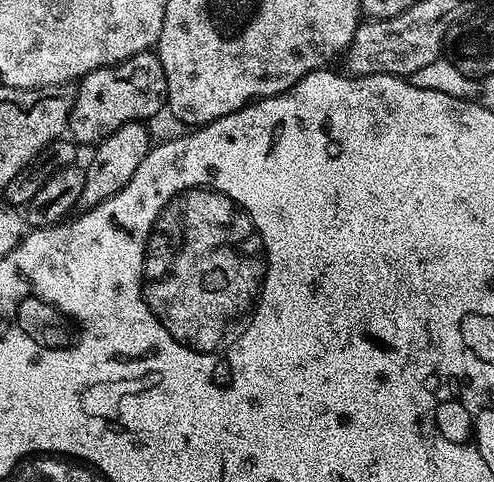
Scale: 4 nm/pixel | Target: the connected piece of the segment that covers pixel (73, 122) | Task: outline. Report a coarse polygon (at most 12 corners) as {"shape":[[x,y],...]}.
{"shape":[[155,51],[80,77],[68,132],[95,146],[165,111]]}

